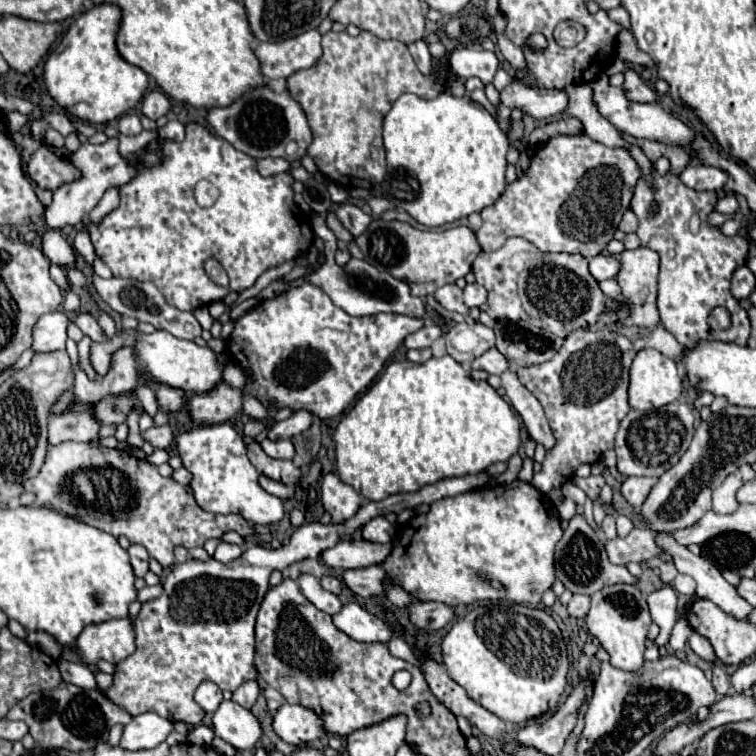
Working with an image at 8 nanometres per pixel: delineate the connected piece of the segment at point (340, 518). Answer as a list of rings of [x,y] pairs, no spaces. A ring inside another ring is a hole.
[[[327,474],[321,482],[321,502],[331,520],[335,524],[341,524],[357,514],[363,498],[351,486],[343,484],[337,474]]]

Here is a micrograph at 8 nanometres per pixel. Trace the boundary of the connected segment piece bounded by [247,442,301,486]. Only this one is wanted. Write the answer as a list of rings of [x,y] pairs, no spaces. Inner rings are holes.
[[[251,442],[247,446],[247,456],[251,460],[251,464],[265,476],[295,486],[301,478],[301,470],[291,462],[291,460],[279,460],[279,458],[271,458],[263,452],[263,448],[257,442]]]

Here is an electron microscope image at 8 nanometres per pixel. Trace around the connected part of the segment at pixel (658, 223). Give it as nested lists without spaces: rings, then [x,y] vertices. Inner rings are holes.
[[[667,172],[665,176],[655,176],[653,184],[657,186],[657,192],[651,192],[649,184],[643,178],[637,182],[631,210],[639,218],[637,236],[641,240],[641,246],[655,250],[661,258],[657,296],[661,324],[685,348],[695,346],[695,342],[699,340],[723,340],[745,346],[751,334],[751,324],[747,312],[731,294],[731,274],[737,266],[745,264],[749,242],[741,236],[723,236],[719,228],[709,228],[707,224],[707,214],[713,210],[715,202],[725,196],[725,192],[695,192],[683,186],[683,182],[679,182],[679,178],[671,172]],[[655,204],[659,206],[657,214],[653,214]],[[693,214],[699,214],[701,218],[701,228],[697,234],[689,230],[689,220]],[[715,306],[729,308],[729,332],[713,332],[707,326],[707,316]]]

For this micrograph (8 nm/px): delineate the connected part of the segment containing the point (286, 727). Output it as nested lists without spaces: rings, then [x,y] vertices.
[[[283,704],[275,718],[273,730],[289,744],[317,744],[325,736],[323,718],[315,710],[299,704]]]

